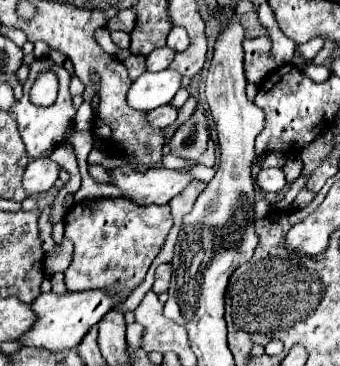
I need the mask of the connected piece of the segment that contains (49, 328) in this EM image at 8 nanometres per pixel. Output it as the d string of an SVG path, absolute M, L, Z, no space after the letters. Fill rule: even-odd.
M88 290L88 292L66 292L66 294L40 294L32 308L38 314L38 322L20 338L24 346L42 346L46 350L64 350L64 348L76 348L84 334L98 324L112 308L114 308L114 294L112 290Z

